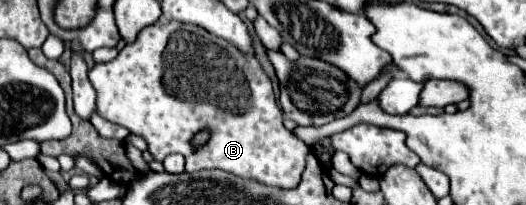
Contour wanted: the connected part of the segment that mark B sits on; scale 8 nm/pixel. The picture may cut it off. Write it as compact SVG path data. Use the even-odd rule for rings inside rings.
M167 21L163 25L155 23L151 27L145 27L137 41L133 45L125 45L119 55L109 61L109 63L97 63L91 71L89 71L89 79L93 83L93 87L97 89L97 113L111 121L111 123L117 123L117 125L123 125L125 129L129 129L133 135L139 135L147 141L147 147L149 147L149 153L153 155L155 161L163 161L167 155L171 153L181 153L185 157L185 171L187 173L193 173L193 171L201 171L201 169L221 169L221 171L227 171L227 173L233 173L241 179L253 179L253 181L259 181L259 183L265 183L269 187L281 187L281 189L293 189L299 185L301 181L301 173L305 171L305 159L307 155L311 153L309 151L309 145L303 143L297 135L293 135L291 131L285 129L283 125L283 111L281 107L275 103L275 97L273 97L273 87L271 87L271 81L269 77L265 75L265 71L261 69L259 61L253 57L253 55L243 55L235 45L231 45L229 41L225 39L219 39L211 33L207 33L205 29L197 27L197 25L185 25L185 23L179 23L179 21ZM203 129L209 129L209 147L191 147L191 141L193 137L203 131Z

